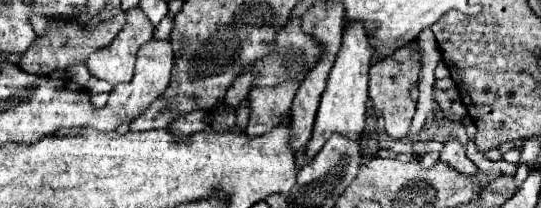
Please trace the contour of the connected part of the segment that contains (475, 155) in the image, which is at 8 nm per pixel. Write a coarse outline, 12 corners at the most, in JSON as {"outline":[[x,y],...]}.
{"outline":[[473,140],[466,145],[466,155],[479,171],[493,176],[514,176],[515,164],[488,160],[477,150]]}

